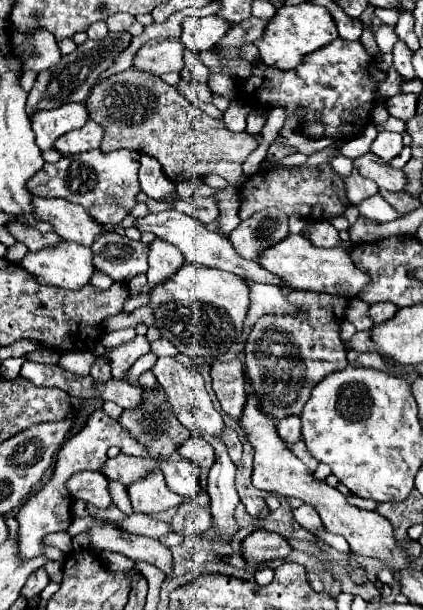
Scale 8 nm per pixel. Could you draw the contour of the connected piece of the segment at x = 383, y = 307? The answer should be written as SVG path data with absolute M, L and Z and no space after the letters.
M379 302L379 304L373 304L369 308L369 318L373 320L373 324L381 324L381 322L389 320L391 316L395 316L397 310L399 308L395 304L391 304L391 302Z

